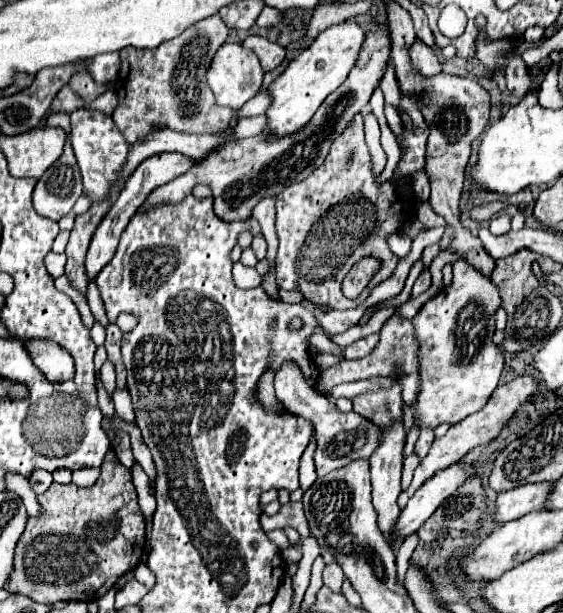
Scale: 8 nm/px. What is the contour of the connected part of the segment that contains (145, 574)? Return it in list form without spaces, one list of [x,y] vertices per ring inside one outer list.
[[[139,564],[134,569],[134,577],[141,583],[145,583],[149,589],[155,585],[155,575],[151,573],[151,569],[146,564]]]

